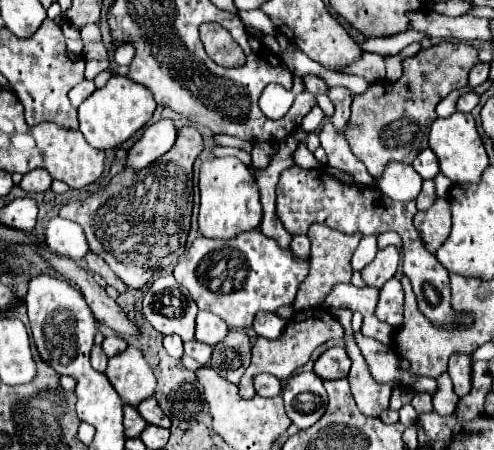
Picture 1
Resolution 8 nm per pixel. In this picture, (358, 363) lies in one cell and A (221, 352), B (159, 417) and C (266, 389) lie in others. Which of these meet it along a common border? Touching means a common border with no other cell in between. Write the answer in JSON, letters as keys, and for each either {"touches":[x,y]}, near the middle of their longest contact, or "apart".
{"A":"apart","B":"apart","C":"apart"}

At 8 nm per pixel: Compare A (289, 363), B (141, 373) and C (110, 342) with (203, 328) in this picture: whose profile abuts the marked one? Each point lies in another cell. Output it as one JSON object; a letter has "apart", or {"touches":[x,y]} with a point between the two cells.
{"A":"apart","B":"apart","C":"apart"}

